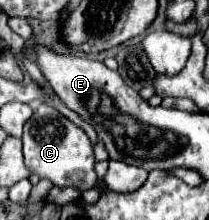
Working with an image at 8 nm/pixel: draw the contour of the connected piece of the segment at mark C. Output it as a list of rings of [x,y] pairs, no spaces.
[[[41,104],[37,112],[31,116],[31,120],[25,124],[23,154],[25,166],[33,174],[51,180],[55,186],[73,186],[81,192],[97,186],[91,140],[79,126],[75,126],[71,120],[67,120],[63,114],[59,114],[55,108],[47,104]]]

